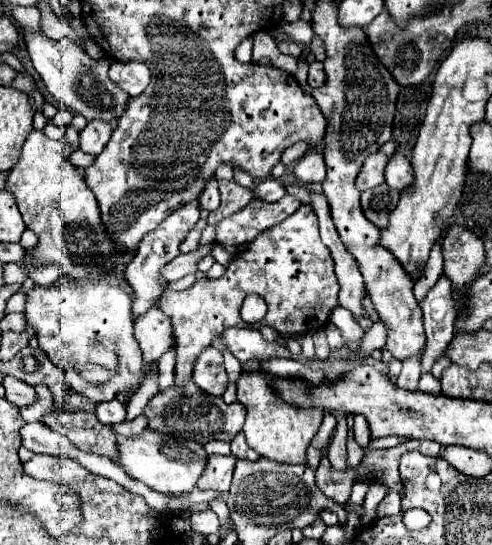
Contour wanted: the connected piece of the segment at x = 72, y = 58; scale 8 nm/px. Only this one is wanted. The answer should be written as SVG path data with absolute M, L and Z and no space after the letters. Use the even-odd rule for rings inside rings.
M24 30L24 38L36 72L40 74L46 88L60 104L64 104L74 114L82 114L86 120L106 120L110 126L118 124L120 116L126 110L130 94L122 92L122 88L118 88L118 84L114 84L108 78L112 60L106 54L102 54L100 60L94 60L84 52L80 44L72 40L68 42L48 40L40 30L38 32Z

